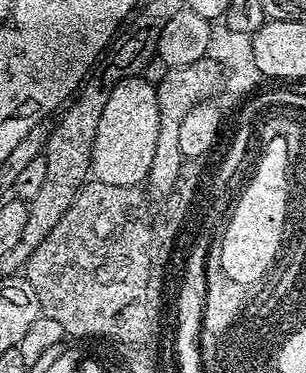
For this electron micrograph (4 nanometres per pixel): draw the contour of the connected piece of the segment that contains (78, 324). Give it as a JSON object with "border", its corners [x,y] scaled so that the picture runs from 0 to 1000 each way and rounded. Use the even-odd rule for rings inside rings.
{"border":[[[291,485],[261,501],[248,531],[229,547],[222,566],[176,601],[176,611],[111,665],[98,697],[78,710],[75,743],[92,748],[98,772],[124,794],[134,845],[183,858],[203,879],[248,887],[248,895],[363,895],[366,906],[405,906],[405,917],[471,917],[497,885],[510,885],[510,831],[529,810],[510,802],[510,756],[497,756],[497,724],[484,724],[484,635],[500,622],[500,566],[484,563],[484,531],[458,499],[376,499],[343,488]]]}

